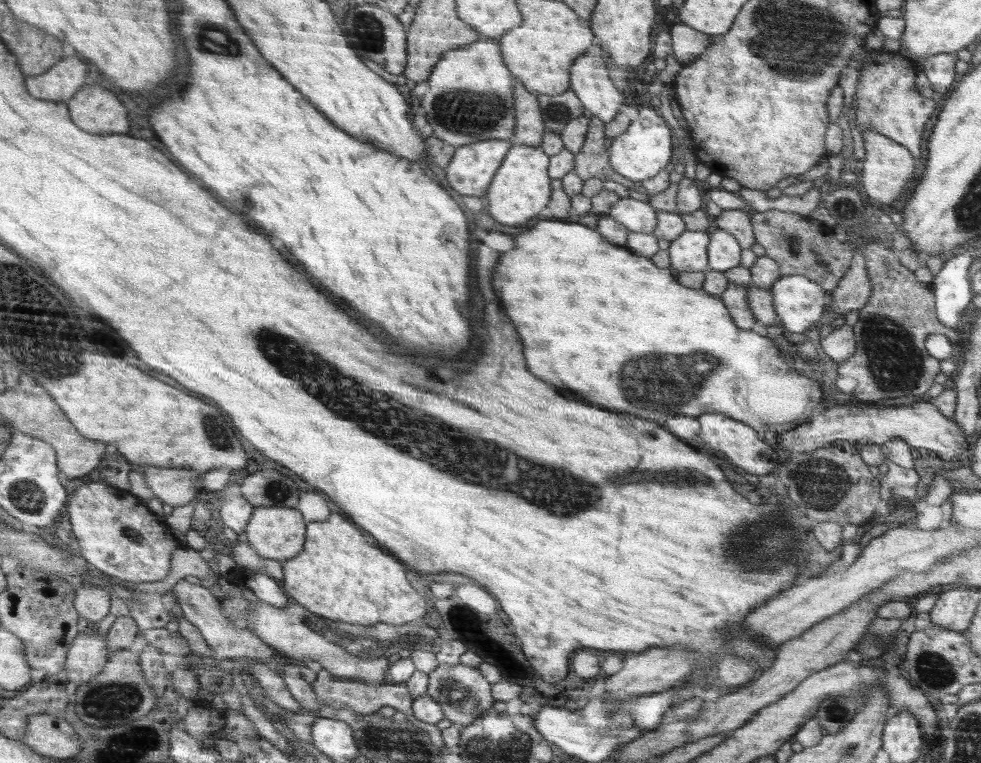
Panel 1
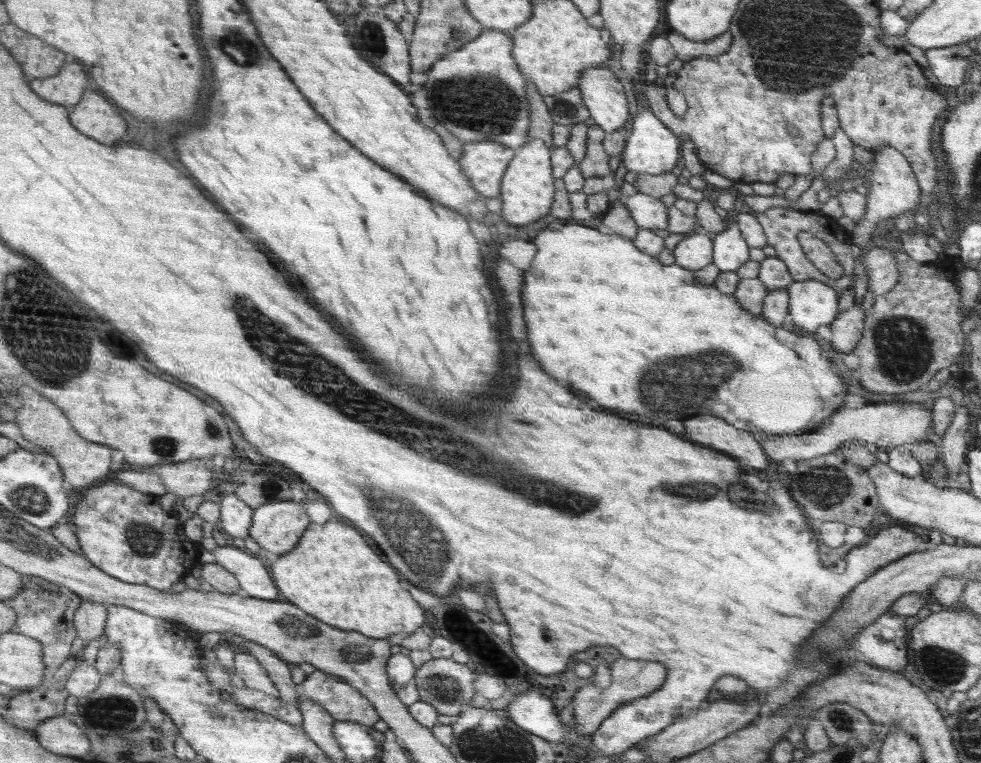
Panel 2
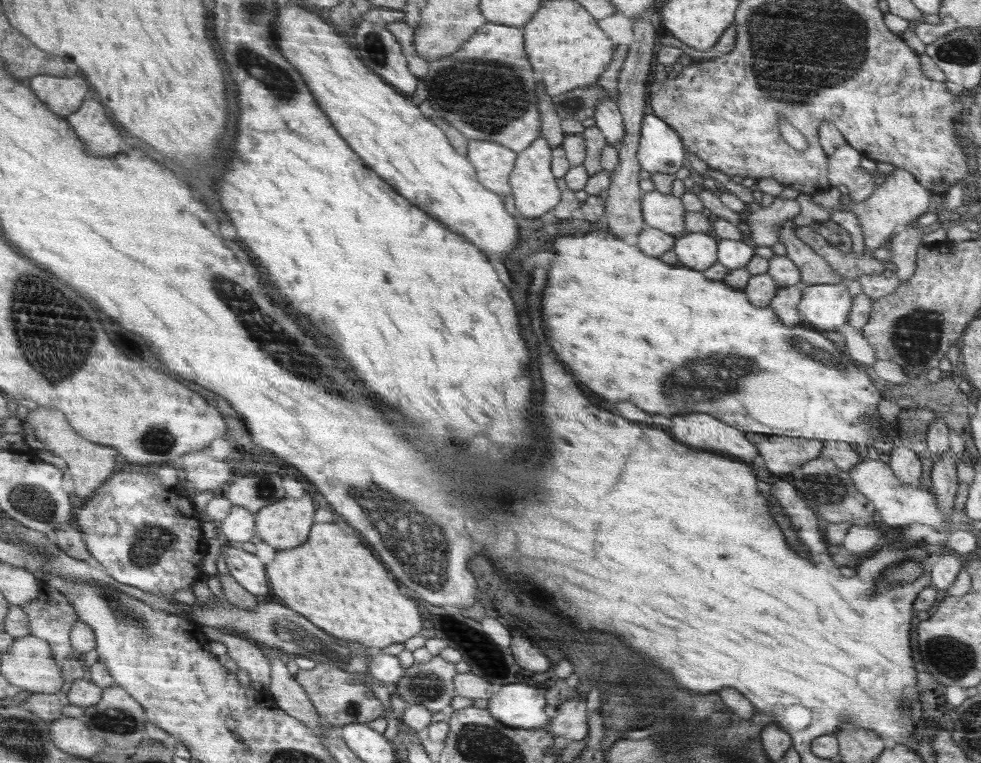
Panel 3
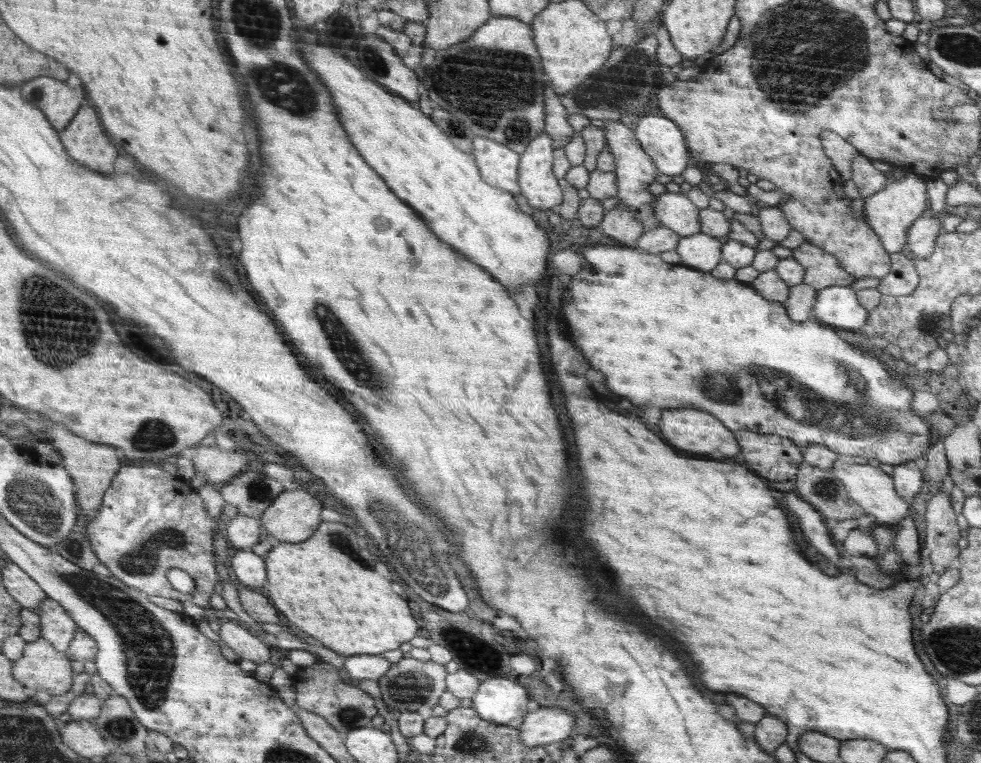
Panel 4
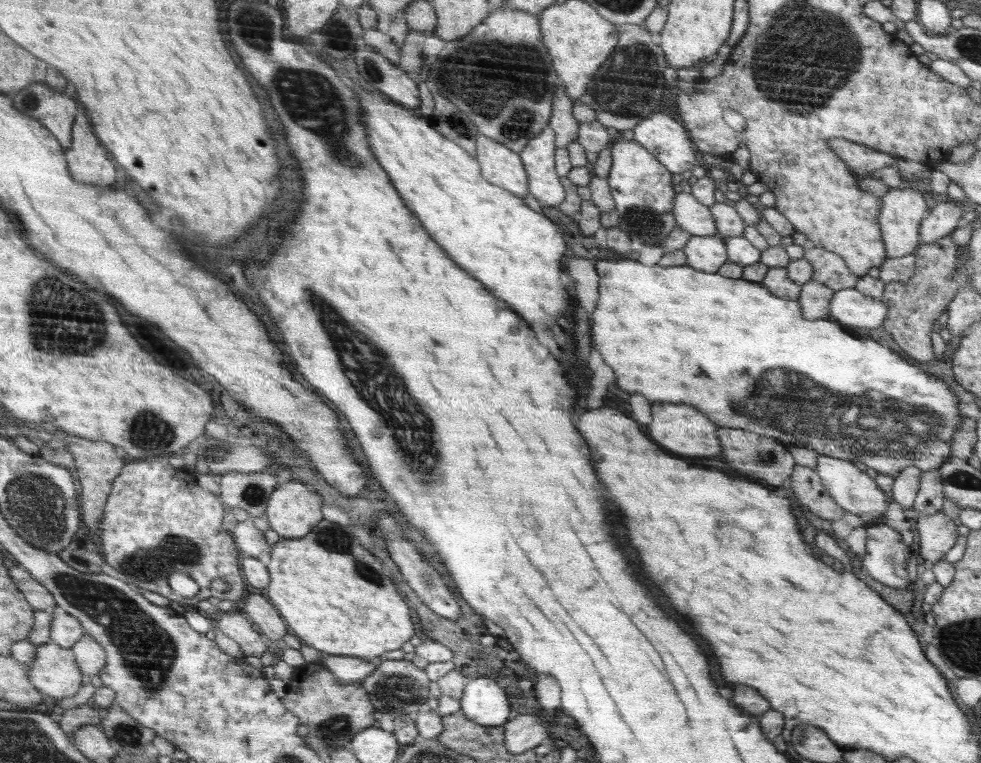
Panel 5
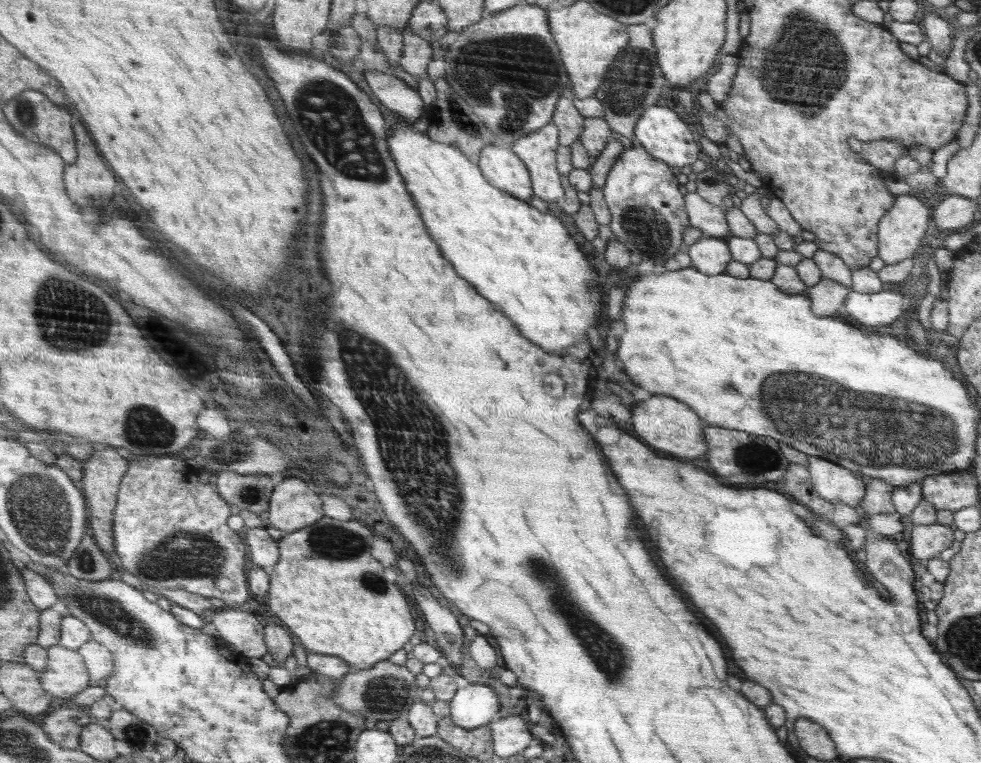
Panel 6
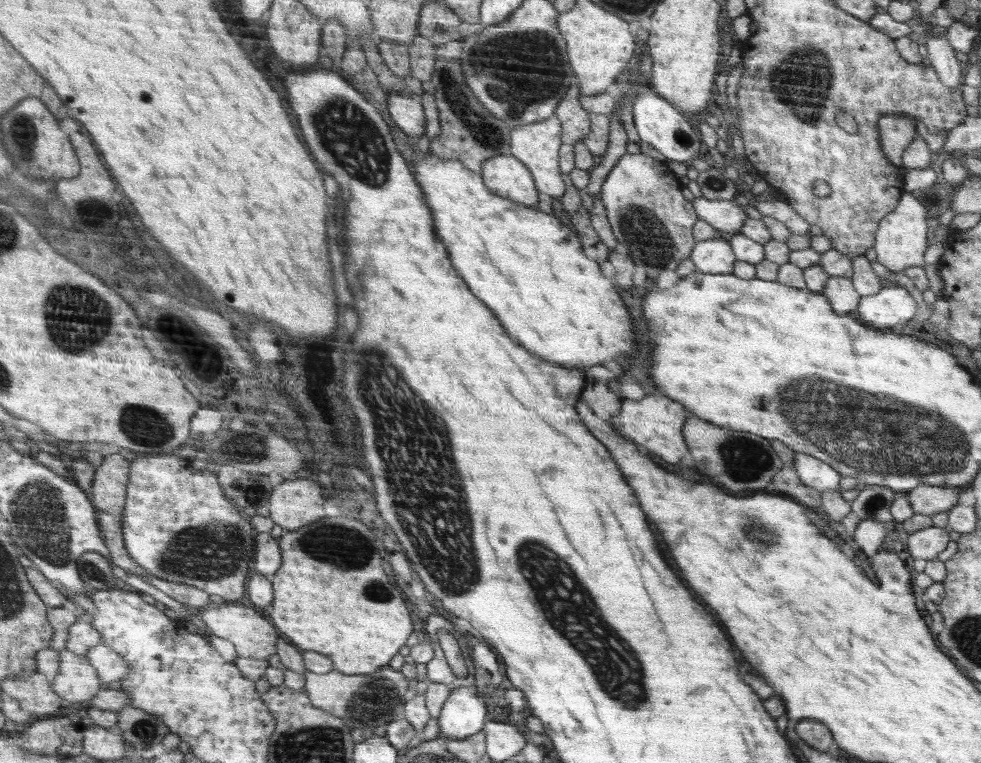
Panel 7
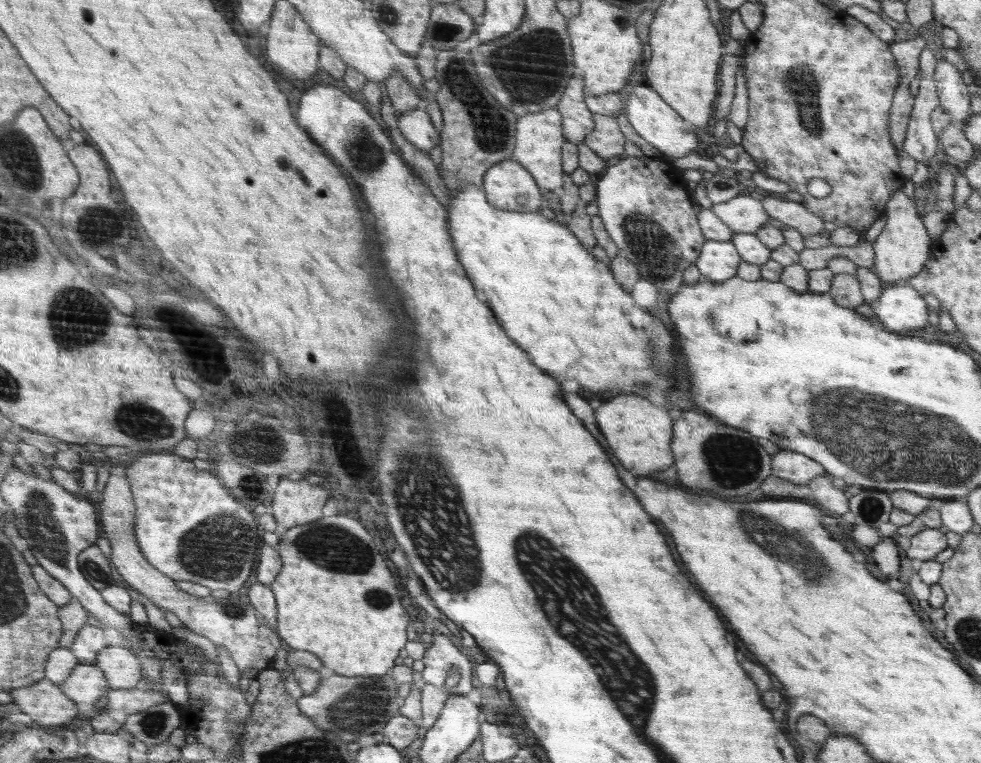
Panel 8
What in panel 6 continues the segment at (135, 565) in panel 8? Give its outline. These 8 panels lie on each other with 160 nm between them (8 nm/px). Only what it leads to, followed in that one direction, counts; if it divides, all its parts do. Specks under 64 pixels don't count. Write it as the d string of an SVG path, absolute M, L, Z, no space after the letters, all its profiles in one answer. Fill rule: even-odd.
M116 448L93 451L91 457L85 463L85 477L82 482L86 489L87 500L89 501L89 515L91 533L99 542L103 550L117 553L116 541L116 510L120 501L122 481L125 480L126 472L130 468L130 462L120 456ZM222 608L210 620L220 633L220 640L233 645L236 652L252 658L262 659L269 652L264 638L264 626L248 612L234 608Z

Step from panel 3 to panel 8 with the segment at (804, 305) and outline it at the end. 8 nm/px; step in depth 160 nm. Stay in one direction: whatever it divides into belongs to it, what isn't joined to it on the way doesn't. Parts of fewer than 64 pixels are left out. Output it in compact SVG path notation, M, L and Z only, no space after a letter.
M908 284L885 286L871 305L886 330L904 332L922 328L928 322L926 300Z

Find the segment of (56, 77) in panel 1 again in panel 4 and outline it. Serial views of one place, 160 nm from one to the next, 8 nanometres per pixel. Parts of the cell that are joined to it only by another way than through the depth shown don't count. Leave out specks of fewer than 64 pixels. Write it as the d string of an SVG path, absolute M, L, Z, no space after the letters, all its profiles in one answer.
M51 75L34 79L21 87L26 98L45 111L58 131L68 130L78 111L89 102L84 84L72 87Z

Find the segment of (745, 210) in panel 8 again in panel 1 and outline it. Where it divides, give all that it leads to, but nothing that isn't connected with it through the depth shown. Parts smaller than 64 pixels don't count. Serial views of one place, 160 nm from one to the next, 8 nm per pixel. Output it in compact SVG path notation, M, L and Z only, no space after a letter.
M624 198L613 204L606 215L625 226L629 232L650 234L657 226L658 212L648 202Z

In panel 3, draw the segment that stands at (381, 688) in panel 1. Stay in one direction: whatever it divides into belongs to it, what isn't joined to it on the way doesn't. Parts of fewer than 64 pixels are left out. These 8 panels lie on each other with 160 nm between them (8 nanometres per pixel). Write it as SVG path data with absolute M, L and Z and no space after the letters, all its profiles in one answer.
M324 663L317 664L312 670L300 670L294 679L302 686L326 724L334 727L366 724L384 716L384 704L373 690L368 685L357 682L348 671L342 671L341 668Z

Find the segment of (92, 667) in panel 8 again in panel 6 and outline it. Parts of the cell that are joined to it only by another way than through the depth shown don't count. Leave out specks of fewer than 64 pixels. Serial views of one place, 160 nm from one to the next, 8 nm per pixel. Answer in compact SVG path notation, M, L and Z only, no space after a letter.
M62 644L49 649L48 672L43 673L41 681L53 695L67 699L92 686L85 655Z

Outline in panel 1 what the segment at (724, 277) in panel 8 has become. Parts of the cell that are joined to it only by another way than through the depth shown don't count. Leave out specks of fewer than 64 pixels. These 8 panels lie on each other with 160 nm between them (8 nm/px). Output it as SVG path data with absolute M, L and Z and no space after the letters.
M686 230L675 238L667 251L670 268L676 272L703 272L706 268L708 234L702 230Z

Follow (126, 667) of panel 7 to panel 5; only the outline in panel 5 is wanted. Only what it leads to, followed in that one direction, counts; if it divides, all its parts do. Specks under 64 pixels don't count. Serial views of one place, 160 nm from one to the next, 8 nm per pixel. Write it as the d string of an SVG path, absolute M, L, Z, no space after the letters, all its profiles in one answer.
M87 635L85 638L82 638L80 642L77 642L71 649L77 654L77 661L87 679L93 676L98 676L102 670L106 668L108 653L96 638Z

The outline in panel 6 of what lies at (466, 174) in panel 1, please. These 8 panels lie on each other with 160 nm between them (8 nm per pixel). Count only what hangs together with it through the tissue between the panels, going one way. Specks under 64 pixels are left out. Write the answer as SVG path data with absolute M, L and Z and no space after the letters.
M498 144L486 146L482 149L477 165L484 177L498 190L523 201L529 201L534 196L530 188L528 167L514 154L512 148Z

